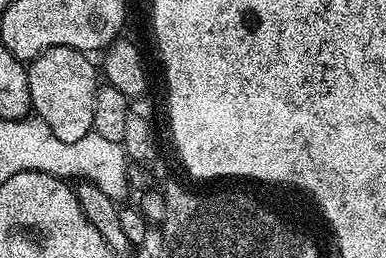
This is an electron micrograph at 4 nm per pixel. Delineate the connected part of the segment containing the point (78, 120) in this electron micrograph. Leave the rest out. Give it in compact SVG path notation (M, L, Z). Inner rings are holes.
M53 47L29 60L26 76L33 114L42 119L52 134L60 137L60 141L77 141L94 129L92 105L96 101L100 75L95 64L94 67L90 64L90 59L91 56L85 51Z

